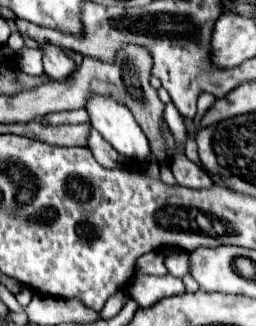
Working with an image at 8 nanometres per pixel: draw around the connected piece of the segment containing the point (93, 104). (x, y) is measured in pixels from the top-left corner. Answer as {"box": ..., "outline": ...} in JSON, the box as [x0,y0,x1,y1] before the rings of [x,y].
{"box":[85,95,151,161],"outline":[[[95,95],[87,101],[85,109],[93,127],[109,141],[123,157],[145,161],[151,155],[149,141],[129,109],[111,97]]]}

